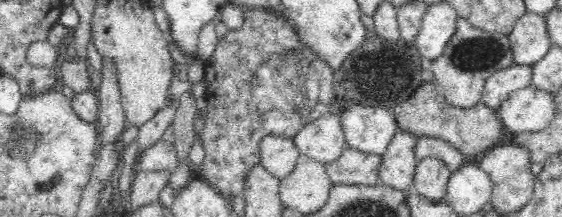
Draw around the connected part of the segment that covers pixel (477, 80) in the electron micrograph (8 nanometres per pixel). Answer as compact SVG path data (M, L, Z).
M459 16L456 31L443 54L432 62L434 81L441 88L444 98L453 106L462 107L470 107L481 101L485 80L497 70L514 64L508 35L499 31L484 31Z

